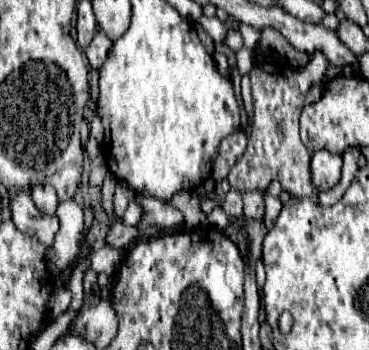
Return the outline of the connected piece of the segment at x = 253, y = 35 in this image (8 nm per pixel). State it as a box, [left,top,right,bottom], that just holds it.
[241,24,261,50]

